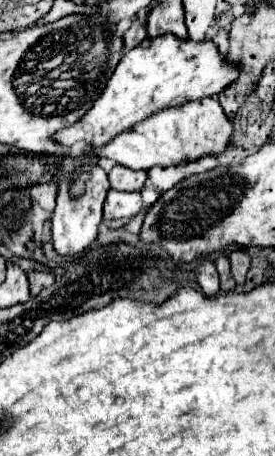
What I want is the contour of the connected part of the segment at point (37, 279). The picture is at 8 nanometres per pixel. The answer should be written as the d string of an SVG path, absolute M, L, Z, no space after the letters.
M30 271L28 279L30 279L30 295L38 295L42 289L54 283L54 273L52 271Z

